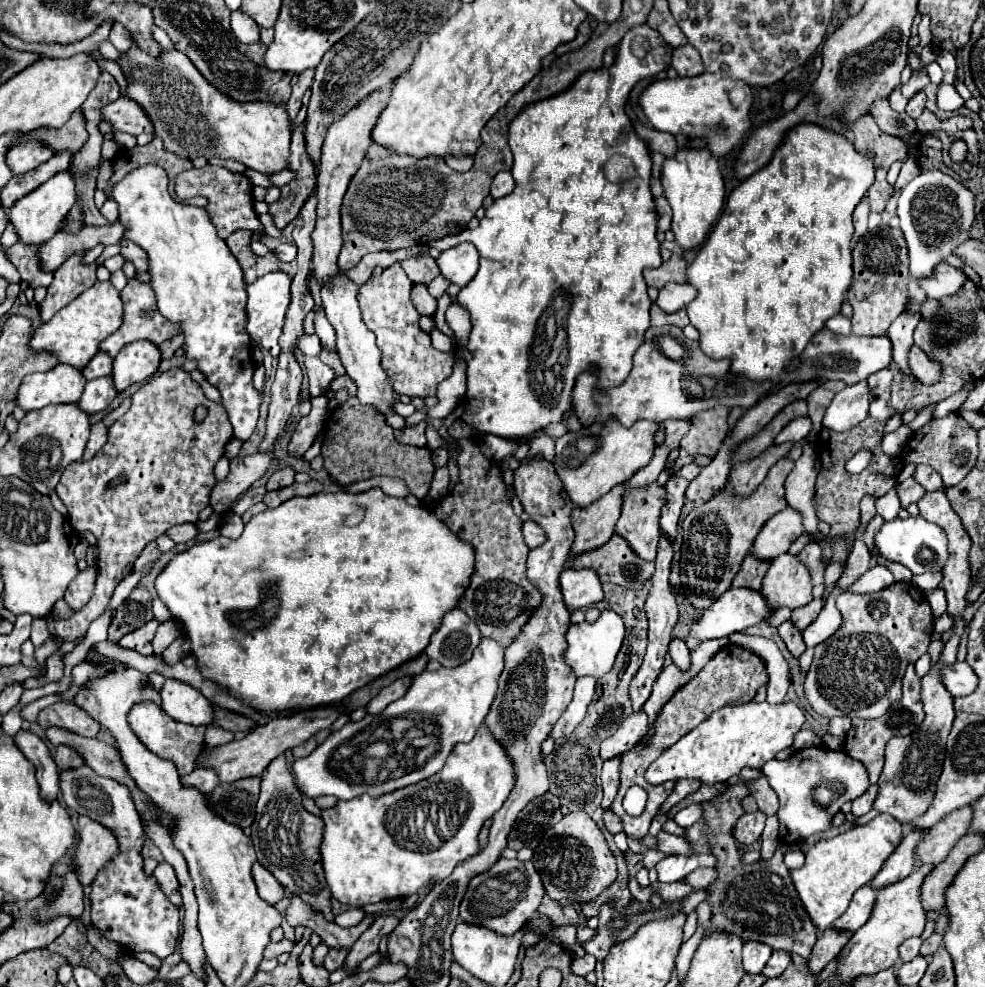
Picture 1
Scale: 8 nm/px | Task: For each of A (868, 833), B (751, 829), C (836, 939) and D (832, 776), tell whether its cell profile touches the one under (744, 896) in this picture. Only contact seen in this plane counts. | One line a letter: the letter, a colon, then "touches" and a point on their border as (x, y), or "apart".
A: touches (802, 902)
B: touches (734, 826)
C: touches (813, 945)
D: touches (789, 843)

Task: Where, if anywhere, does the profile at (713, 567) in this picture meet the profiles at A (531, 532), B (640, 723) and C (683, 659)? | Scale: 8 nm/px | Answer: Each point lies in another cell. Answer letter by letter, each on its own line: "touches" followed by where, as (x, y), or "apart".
A: apart
B: apart
C: apart

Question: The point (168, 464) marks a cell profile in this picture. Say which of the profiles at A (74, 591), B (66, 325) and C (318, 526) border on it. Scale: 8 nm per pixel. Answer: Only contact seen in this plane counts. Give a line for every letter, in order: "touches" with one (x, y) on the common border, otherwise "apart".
A: touches (92, 590)
B: apart
C: apart

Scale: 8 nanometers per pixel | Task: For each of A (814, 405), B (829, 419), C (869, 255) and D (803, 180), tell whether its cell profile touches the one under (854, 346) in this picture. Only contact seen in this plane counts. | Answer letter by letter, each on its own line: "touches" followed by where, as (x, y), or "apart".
A: touches (836, 379)
B: touches (857, 382)
C: touches (868, 335)
D: touches (800, 356)

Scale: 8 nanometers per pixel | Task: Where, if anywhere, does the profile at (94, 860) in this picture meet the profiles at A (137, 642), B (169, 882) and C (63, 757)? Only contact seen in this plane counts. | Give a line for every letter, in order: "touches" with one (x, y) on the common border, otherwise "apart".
A: apart
B: apart
C: apart

